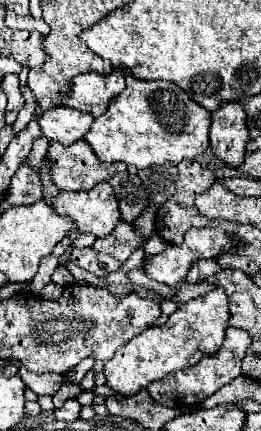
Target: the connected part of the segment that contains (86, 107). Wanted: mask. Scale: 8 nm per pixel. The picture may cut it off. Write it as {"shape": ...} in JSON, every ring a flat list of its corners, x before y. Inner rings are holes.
{"shape":[[114,70,110,76,88,72,72,80,70,92,66,98,62,98,60,104,88,112,94,118,98,118,108,108,106,100,116,98,122,90,124,90,124,74,120,70]]}

